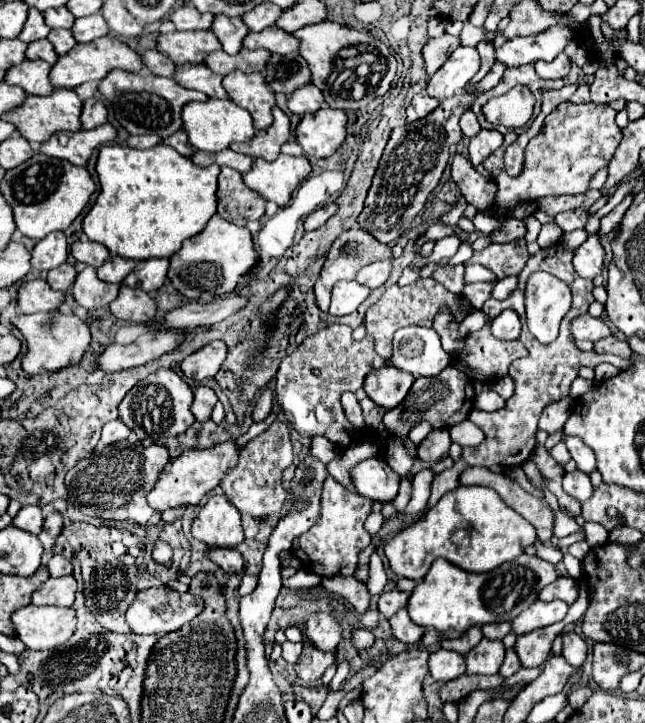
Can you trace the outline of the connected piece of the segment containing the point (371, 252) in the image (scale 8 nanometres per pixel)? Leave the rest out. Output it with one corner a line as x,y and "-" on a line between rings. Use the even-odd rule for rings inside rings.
348,230
344,234
340,234
330,252
328,252
328,258
322,266
322,272
320,272
320,278
314,286
314,294
316,294
316,304
322,312
328,312
328,306
330,306
330,292
332,292
332,286
338,282
338,280
354,280
354,274
358,274
358,270
370,262
376,262
376,260
388,260
392,258
390,254
390,248
386,244
380,244
376,238
370,238
370,234
366,234
364,230

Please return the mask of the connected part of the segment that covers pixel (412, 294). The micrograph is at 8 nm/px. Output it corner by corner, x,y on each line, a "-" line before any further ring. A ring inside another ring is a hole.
420,278
408,286
390,286
388,290
380,296
380,300
376,304
372,304
366,310
364,316
364,326
366,326
366,334
372,336
374,340
374,350
386,360
386,364
390,364
390,356
392,356
392,334
402,328
402,326
432,326
434,316
438,314
440,308
448,308
452,314
454,322
462,322
466,318
466,310
470,306
470,302
464,296
452,294
448,292
442,284
438,284
434,278

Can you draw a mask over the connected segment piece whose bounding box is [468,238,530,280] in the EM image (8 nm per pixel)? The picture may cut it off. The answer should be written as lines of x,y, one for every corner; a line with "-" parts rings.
524,238
506,242
506,244
490,244
488,248
474,252
474,256
468,260
468,264
482,264
500,278
517,276
526,266
530,255
527,251
527,243

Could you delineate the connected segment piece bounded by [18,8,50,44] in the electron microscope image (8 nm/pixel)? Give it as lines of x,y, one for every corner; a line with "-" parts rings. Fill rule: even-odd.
30,8
30,10
28,10
28,20
26,20
26,24
24,24
22,32
18,34
18,38
20,38
22,42
26,42
26,44
28,44
28,42
34,42
34,40
46,38
46,36
48,36
48,32
50,32
50,28
46,26
42,12
38,12
38,10

